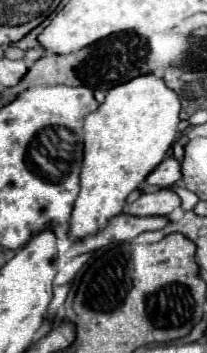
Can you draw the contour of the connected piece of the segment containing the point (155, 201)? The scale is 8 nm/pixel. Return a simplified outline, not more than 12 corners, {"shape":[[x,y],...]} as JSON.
{"shape":[[170,189],[140,195],[130,215],[170,215],[180,197]]}

